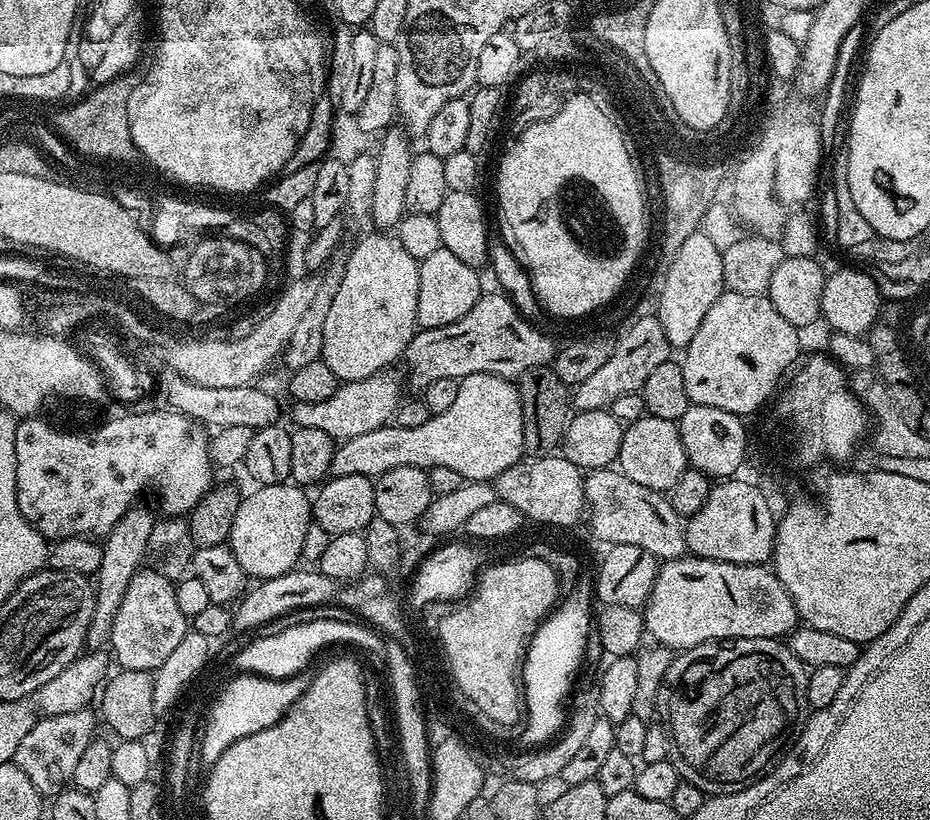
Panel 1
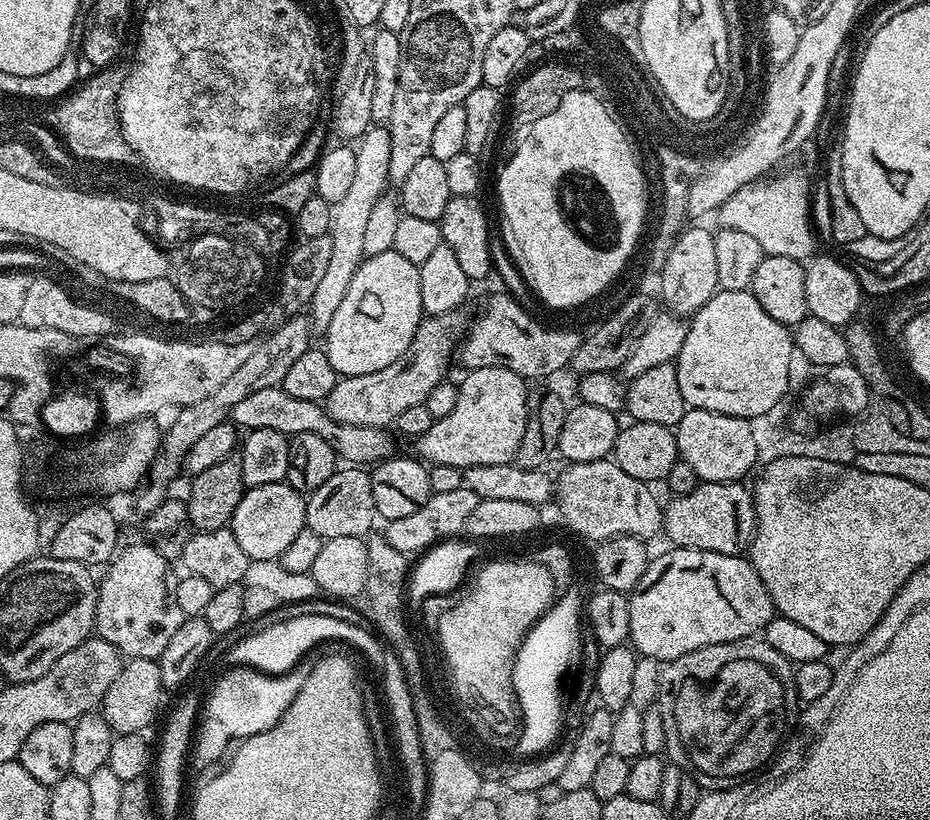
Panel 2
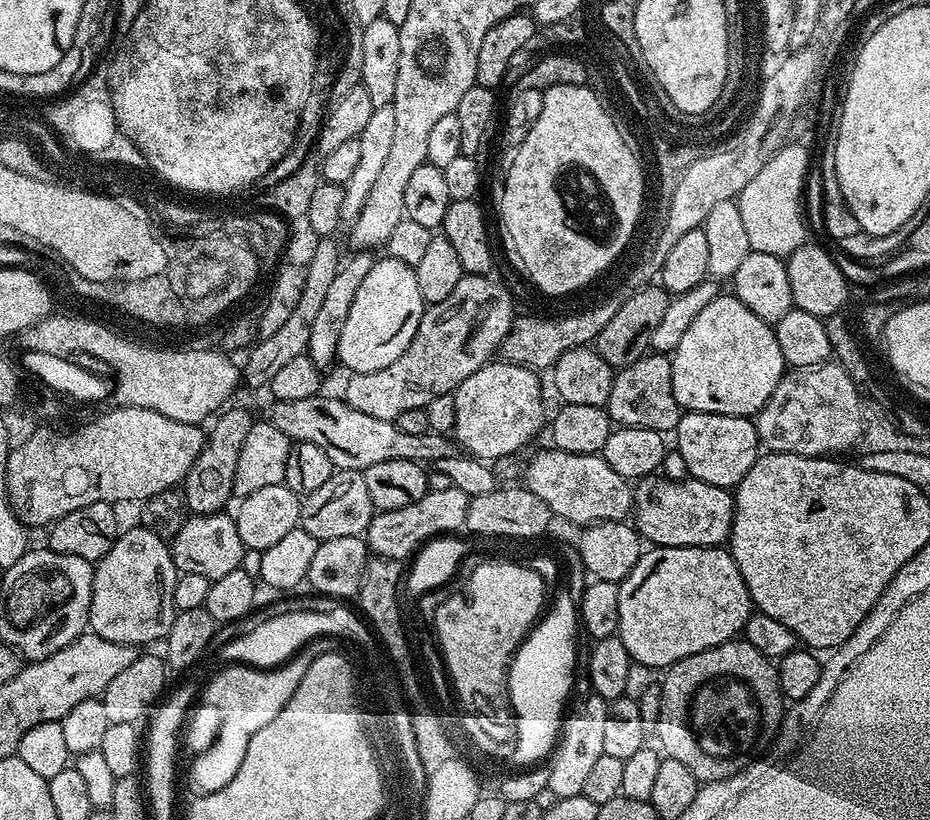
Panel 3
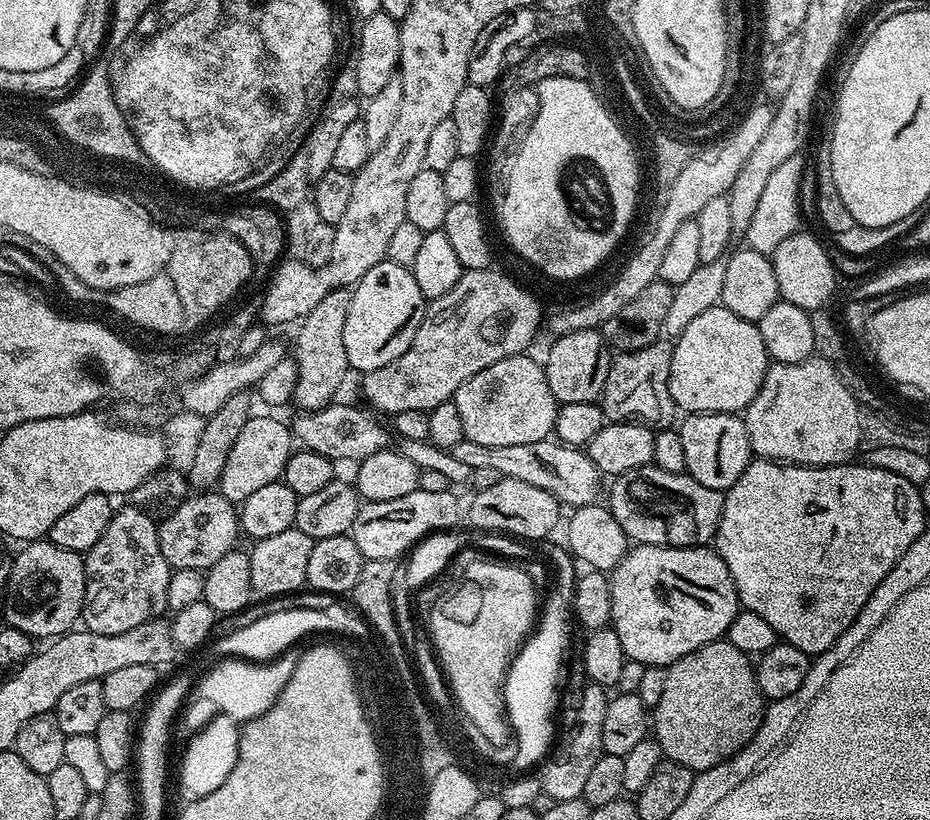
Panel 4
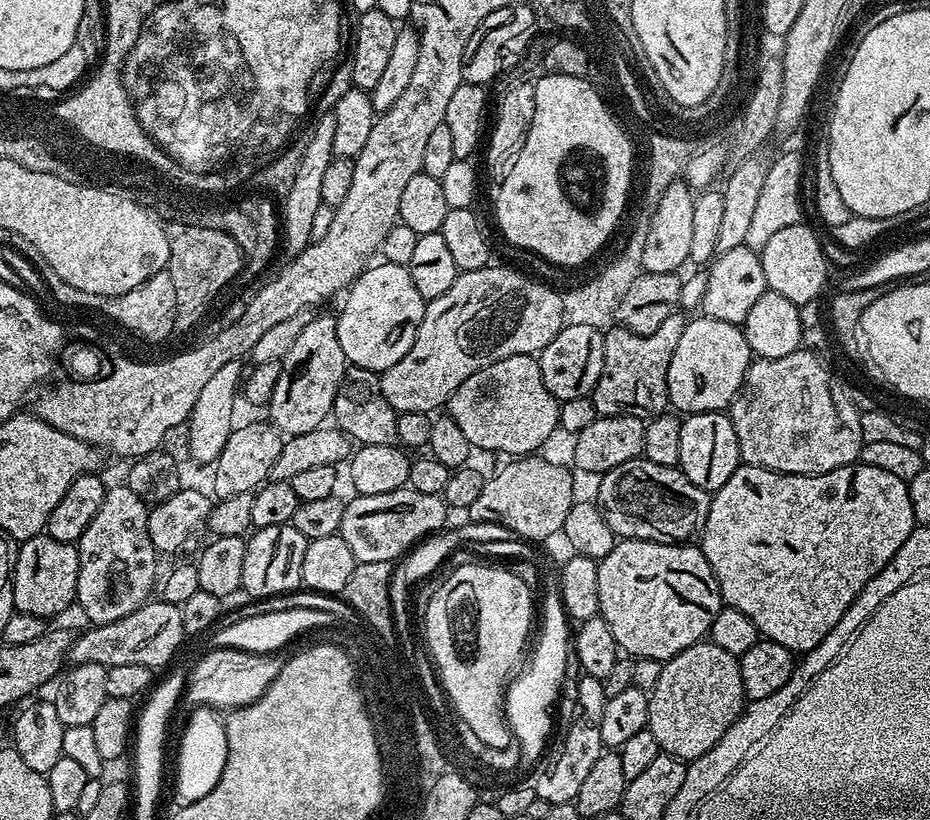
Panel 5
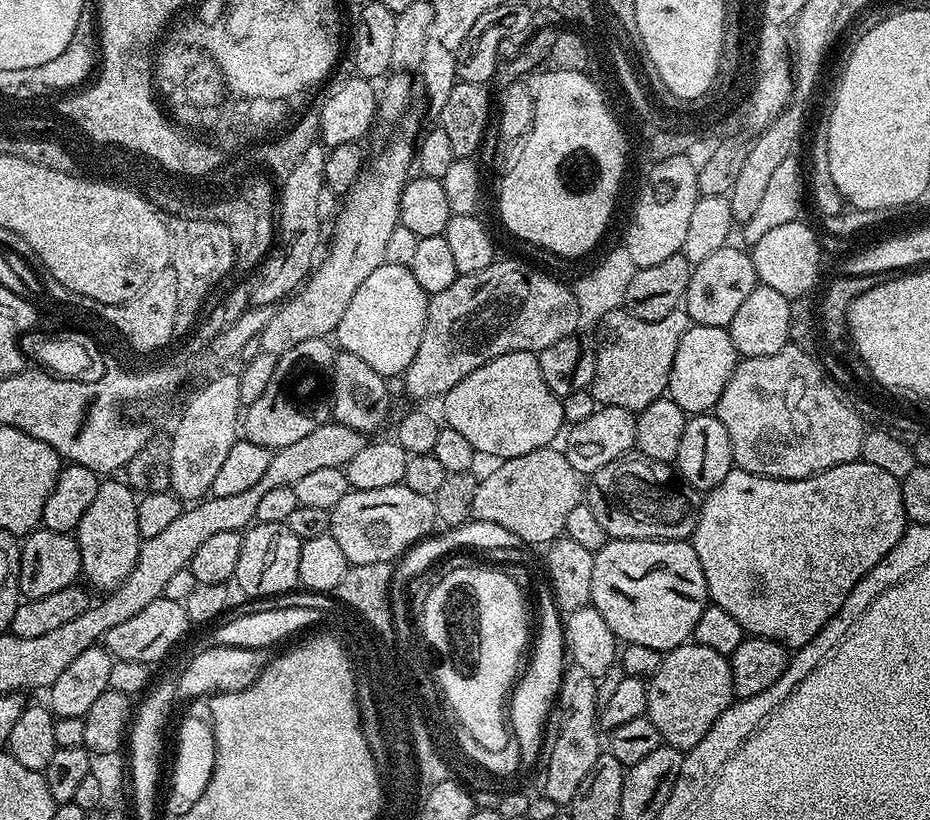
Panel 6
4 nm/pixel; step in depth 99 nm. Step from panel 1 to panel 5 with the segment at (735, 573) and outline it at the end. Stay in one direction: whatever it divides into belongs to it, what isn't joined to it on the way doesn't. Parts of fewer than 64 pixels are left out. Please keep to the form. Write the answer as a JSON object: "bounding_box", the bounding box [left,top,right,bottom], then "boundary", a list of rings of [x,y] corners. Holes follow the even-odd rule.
{"bounding_box":[598,538,725,662],"boundary":[[[623,538],[617,539],[614,550],[598,561],[598,600],[599,615],[606,626],[610,626],[610,634],[614,634],[614,642],[621,653],[632,658],[654,658],[661,662],[701,643],[707,637],[714,618],[725,607],[724,599],[720,597],[718,578],[714,578],[714,570],[710,570],[710,562],[706,562],[699,546],[688,542],[659,544]]]}

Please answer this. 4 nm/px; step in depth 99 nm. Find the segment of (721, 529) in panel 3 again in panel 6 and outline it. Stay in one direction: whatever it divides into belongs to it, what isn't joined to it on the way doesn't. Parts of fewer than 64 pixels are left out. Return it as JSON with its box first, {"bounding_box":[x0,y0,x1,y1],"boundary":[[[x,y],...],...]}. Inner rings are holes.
{"bounding_box":[586,454,702,540],"boundary":[[[629,454],[591,473],[586,502],[609,538],[618,540],[688,540],[700,517],[702,496],[685,484],[671,463]]]}

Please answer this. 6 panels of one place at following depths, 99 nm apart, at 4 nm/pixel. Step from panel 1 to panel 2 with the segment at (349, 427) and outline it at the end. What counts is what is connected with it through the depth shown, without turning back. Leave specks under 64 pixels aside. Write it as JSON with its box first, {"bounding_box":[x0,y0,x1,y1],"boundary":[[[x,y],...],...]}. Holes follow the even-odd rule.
{"bounding_box":[322,311,462,429],"boundary":[[[455,311],[447,312],[445,316],[428,316],[421,319],[416,336],[410,342],[410,346],[406,346],[406,350],[402,350],[402,354],[398,354],[398,358],[394,358],[394,362],[390,362],[390,366],[386,366],[382,370],[374,370],[374,374],[354,374],[353,376],[339,377],[334,390],[330,390],[328,397],[322,401],[324,409],[330,414],[330,418],[334,418],[334,422],[346,426],[391,429],[395,425],[396,419],[408,407],[424,404],[430,390],[434,390],[434,386],[445,383],[447,376],[444,375],[448,372],[448,363],[454,360],[457,355],[458,341],[462,336],[460,315],[459,311]]]}

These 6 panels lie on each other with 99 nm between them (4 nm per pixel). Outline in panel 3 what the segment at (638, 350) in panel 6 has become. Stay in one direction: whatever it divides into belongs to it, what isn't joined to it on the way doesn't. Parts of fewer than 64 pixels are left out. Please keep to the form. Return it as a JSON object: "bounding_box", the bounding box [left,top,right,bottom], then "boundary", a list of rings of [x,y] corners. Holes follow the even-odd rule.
{"bounding_box":[607,354,682,434],"boundary":[[[645,354],[630,366],[619,369],[612,378],[607,405],[613,425],[621,428],[645,428],[661,434],[671,433],[682,415],[680,403],[674,398],[672,362],[664,354]]]}

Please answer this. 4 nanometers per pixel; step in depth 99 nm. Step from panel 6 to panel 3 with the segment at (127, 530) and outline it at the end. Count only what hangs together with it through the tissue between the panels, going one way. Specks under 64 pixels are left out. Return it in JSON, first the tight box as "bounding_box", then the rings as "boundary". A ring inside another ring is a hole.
{"bounding_box":[88,525,179,648],"boundary":[[[143,525],[135,527],[125,529],[104,557],[95,561],[88,628],[106,642],[138,648],[167,637],[178,611],[173,594],[179,572],[167,543]]]}

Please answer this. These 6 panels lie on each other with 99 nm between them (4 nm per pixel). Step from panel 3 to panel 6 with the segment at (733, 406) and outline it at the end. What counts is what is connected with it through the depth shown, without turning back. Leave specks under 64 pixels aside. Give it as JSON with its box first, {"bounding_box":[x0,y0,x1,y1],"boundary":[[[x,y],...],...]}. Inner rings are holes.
{"bounding_box":[667,324,738,414],"boundary":[[[692,324],[686,330],[686,334],[682,334],[682,342],[678,342],[678,354],[674,354],[674,366],[668,379],[667,399],[672,400],[686,414],[711,413],[722,390],[726,388],[726,382],[730,382],[730,374],[736,369],[737,363],[738,353],[727,328]]]}

